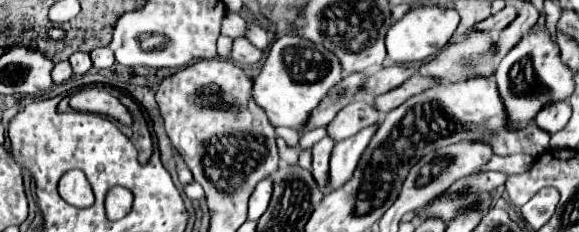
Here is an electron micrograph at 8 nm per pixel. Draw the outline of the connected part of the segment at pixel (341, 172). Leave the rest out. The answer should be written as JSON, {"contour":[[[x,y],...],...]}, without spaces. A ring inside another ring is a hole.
{"contour":[[[377,124],[367,126],[365,130],[357,132],[353,138],[345,138],[335,144],[331,152],[331,168],[329,168],[329,190],[335,190],[337,186],[343,186],[357,168],[357,162],[365,148],[369,146],[371,138],[377,132]]]}

